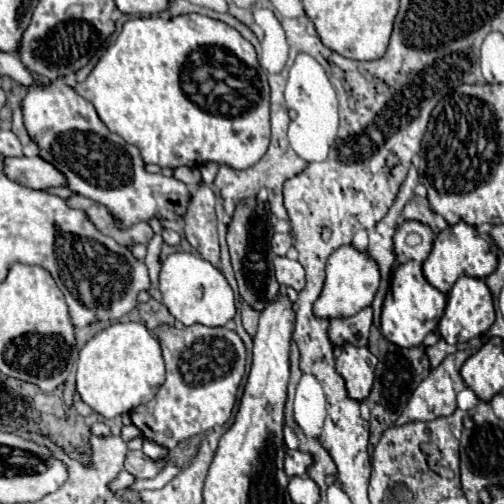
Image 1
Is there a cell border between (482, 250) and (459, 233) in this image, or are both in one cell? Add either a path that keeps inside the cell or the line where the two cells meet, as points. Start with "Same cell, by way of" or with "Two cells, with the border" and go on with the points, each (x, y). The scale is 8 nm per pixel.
Same cell, by way of (468, 244)

